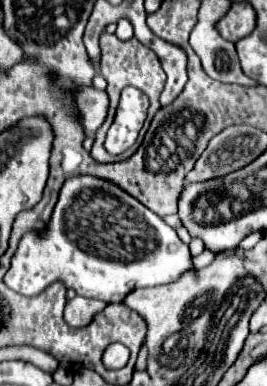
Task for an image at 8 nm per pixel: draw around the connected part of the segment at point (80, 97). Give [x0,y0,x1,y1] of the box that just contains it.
[74,87,110,137]

